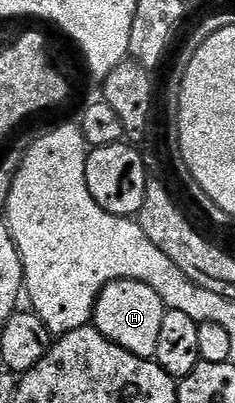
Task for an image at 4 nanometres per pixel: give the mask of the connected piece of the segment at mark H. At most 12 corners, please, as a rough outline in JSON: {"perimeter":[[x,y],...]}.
{"perimeter":[[113,280],[93,327],[154,360],[166,303],[139,280]]}

